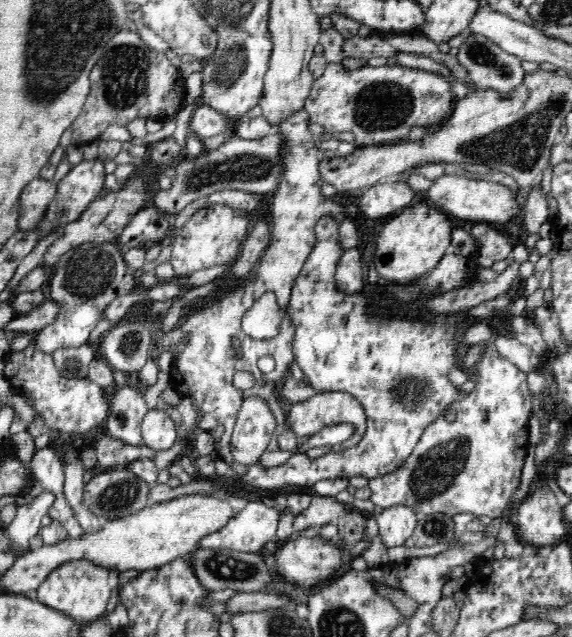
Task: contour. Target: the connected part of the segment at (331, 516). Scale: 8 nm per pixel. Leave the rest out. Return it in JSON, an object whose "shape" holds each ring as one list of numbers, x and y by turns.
{"shape":[[311,496,311,504,295,516,293,527,295,534,304,529,310,529,312,525,328,525,333,523,344,513,344,504,338,502,335,497]]}

